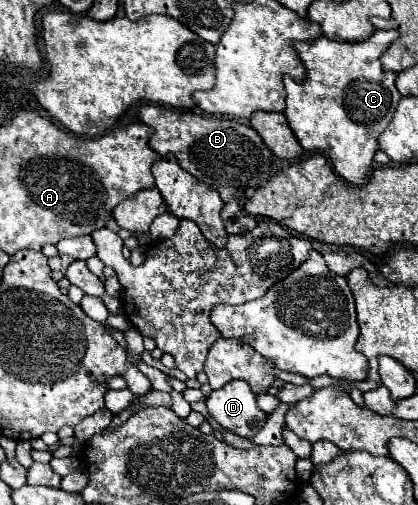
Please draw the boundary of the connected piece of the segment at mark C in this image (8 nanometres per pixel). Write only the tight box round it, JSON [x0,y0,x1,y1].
[284,30,400,184]

